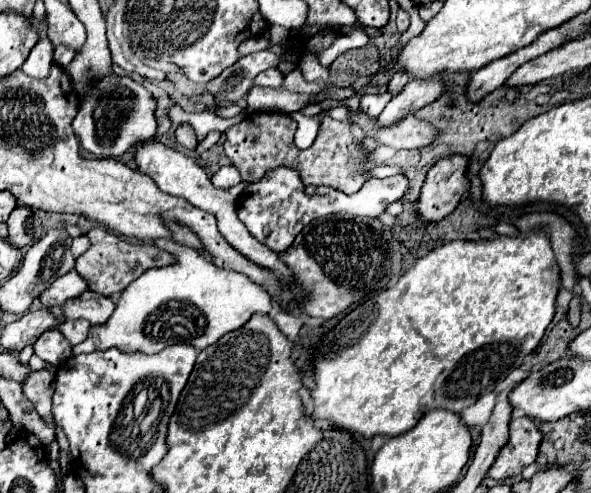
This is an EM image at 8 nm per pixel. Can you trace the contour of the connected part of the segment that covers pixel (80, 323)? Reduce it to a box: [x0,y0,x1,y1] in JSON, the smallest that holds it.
[58,320,90,344]

